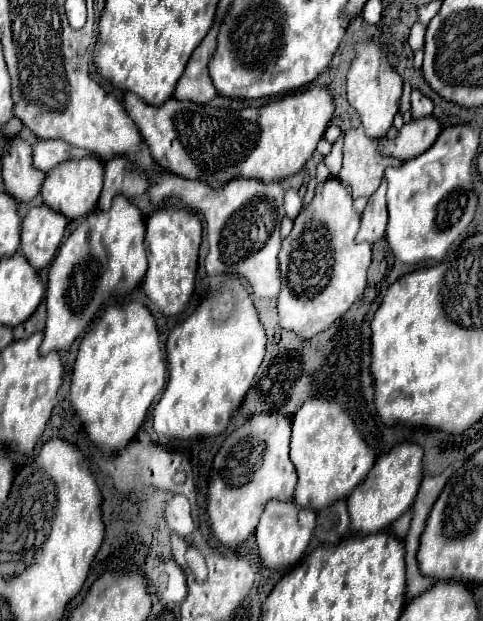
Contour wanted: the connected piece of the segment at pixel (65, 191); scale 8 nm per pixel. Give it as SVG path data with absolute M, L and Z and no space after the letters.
M82 159L82 161L62 163L60 167L54 167L42 183L44 205L66 215L68 219L80 219L96 207L102 191L102 177L104 177L104 163L100 159Z

